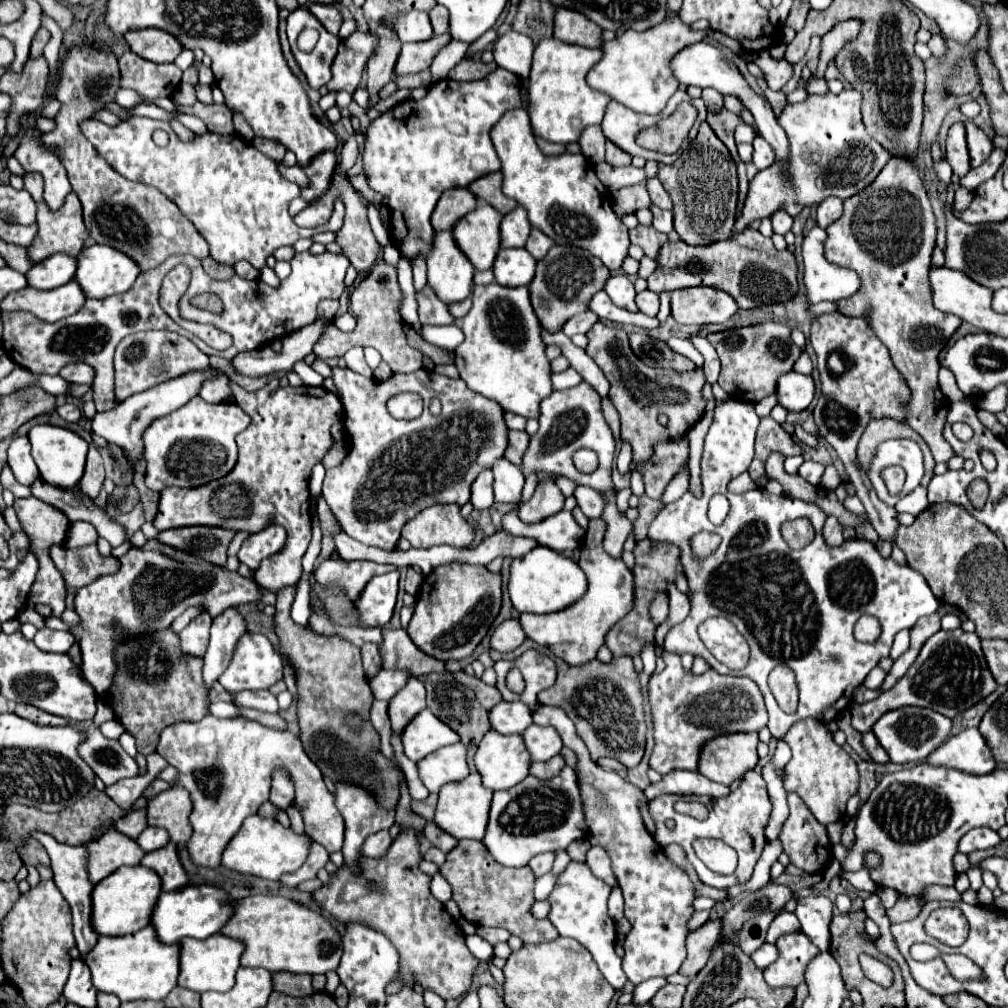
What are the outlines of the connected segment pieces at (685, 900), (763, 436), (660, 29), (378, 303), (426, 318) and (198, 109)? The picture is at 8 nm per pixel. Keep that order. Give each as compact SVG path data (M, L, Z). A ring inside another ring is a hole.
M539 706L533 712L533 722L539 726L553 726L561 736L563 746L577 754L575 774L583 800L585 822L589 828L589 842L603 846L611 856L613 872L625 898L625 918L633 926L623 944L623 972L627 974L627 980L637 986L655 976L675 974L685 960L685 926L693 914L691 900L695 898L695 890L689 876L665 858L661 846L657 846L653 836L643 826L641 804L647 802L645 794L617 772L605 772L591 760L585 742L575 730L575 724L563 710Z
M771 416L761 418L759 430L757 430L757 440L755 440L755 458L749 466L751 478L757 482L765 474L765 460L769 458L771 452L781 452L785 456L801 454L801 448L793 442L791 434L785 432L781 424L777 424Z
M675 18L673 22L661 22L659 26L653 26L645 32L627 30L621 36L601 44L603 56L589 70L587 84L603 94L609 94L611 100L617 100L635 112L657 114L659 110L663 110L665 102L675 94L679 86L679 82L673 78L669 70L669 58L677 54L677 50L701 42L705 34L707 30L693 32L679 18Z
M378 259L368 276L350 296L350 309L357 318L357 328L353 332L341 332L335 324L329 324L323 330L317 344L313 346L315 356L321 360L331 360L331 358L341 358L353 346L373 346L379 350L379 354L391 366L393 372L415 372L423 368L423 354L407 344L403 332L403 320L397 312L399 300L401 292L397 284L397 270L385 264L384 259Z
M425 286L425 290L417 294L417 304L419 304L421 324L443 326L443 324L455 322L455 318L449 314L447 306L441 306L441 302L437 302L437 298L433 298L433 292L429 290L429 286Z
M174 99L172 101L176 105L178 112L199 116L207 124L209 132L215 132L215 134L233 134L233 116L231 116L231 110L227 106L195 102L191 108L182 108Z

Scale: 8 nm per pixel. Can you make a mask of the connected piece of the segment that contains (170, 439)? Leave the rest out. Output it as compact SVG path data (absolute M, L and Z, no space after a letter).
M201 396L165 418L157 418L143 434L144 457L147 458L145 484L151 490L167 486L195 488L225 476L237 462L235 436L243 432L251 420L237 404L209 404Z

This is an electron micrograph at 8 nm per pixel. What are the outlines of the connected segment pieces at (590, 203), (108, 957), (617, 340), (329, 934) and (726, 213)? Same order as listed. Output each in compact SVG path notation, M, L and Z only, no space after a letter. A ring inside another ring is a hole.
M523 108L509 110L491 130L491 142L495 146L495 152L501 160L501 172L503 172L503 194L513 198L519 206L527 210L529 222L533 228L547 234L555 244L569 244L579 246L583 250L589 250L595 254L611 272L621 268L623 258L627 256L629 248L629 236L623 222L613 214L612 196L609 189L601 186L597 178L593 178L593 170L589 160L583 154L561 154L561 156L543 156L537 148L537 142L531 134L529 116Z
M145 926L143 930L129 936L101 936L84 958L91 970L91 982L95 990L115 994L121 1002L161 1000L177 986L179 944L161 944L155 938L153 926Z
M597 322L587 332L587 338L587 354L597 362L597 366L611 382L609 398L621 416L621 440L627 442L633 450L631 462L647 462L655 452L655 444L685 436L687 430L703 416L705 400L701 398L701 388L705 384L705 376L701 368L693 372L649 368L633 354L627 332L623 328L605 326L603 322ZM659 414L669 416L669 426L661 426L657 422Z
M247 896L233 902L233 914L221 928L221 934L245 944L241 966L265 968L269 972L327 974L339 966L341 938L337 930L317 912L281 898L281 896Z
M707 122L701 124L697 138L683 150L675 164L659 164L657 178L673 198L675 232L683 242L709 244L731 236L737 208L735 162Z

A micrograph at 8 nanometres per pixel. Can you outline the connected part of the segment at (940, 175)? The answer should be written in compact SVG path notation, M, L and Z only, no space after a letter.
M933 142L933 146L931 146L931 156L933 156L933 170L935 170L935 174L937 174L937 180L943 182L945 186L949 186L949 184L951 184L953 170L951 170L949 162L945 160L943 152L939 152L937 142Z

